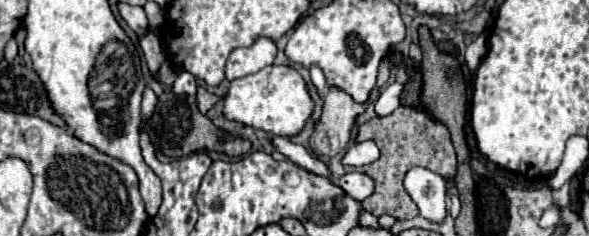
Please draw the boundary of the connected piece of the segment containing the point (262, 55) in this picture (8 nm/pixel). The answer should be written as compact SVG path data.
M258 38L252 46L234 50L226 62L226 78L236 80L248 74L256 74L274 62L276 52L276 44L270 38Z

